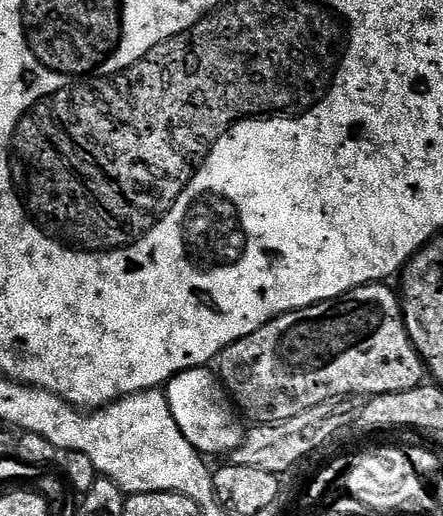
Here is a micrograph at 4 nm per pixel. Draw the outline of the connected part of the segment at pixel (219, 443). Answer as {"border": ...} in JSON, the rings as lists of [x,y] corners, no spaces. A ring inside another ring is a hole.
{"border":[[[209,367],[189,368],[176,374],[165,384],[164,391],[172,418],[176,418],[176,426],[180,426],[180,434],[184,434],[184,438],[188,438],[188,442],[192,442],[194,449],[201,452],[203,457],[225,457],[242,444],[243,421],[222,387],[221,379]]]}

